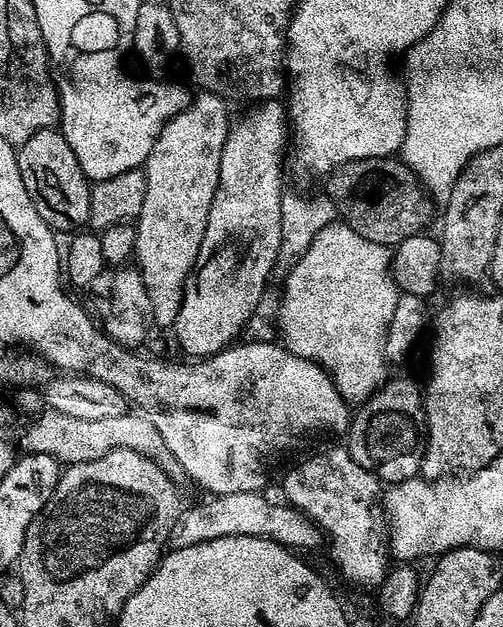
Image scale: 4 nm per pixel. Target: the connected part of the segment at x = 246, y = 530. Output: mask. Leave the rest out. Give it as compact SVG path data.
M251 490L250 492L234 492L233 494L217 494L201 506L192 506L183 511L176 527L172 530L170 539L175 549L190 548L194 544L209 542L215 538L225 538L235 534L272 538L275 542L291 548L296 552L304 549L312 550L322 542L322 531L312 519L295 506L289 504L279 506L270 504L264 499L263 493Z

